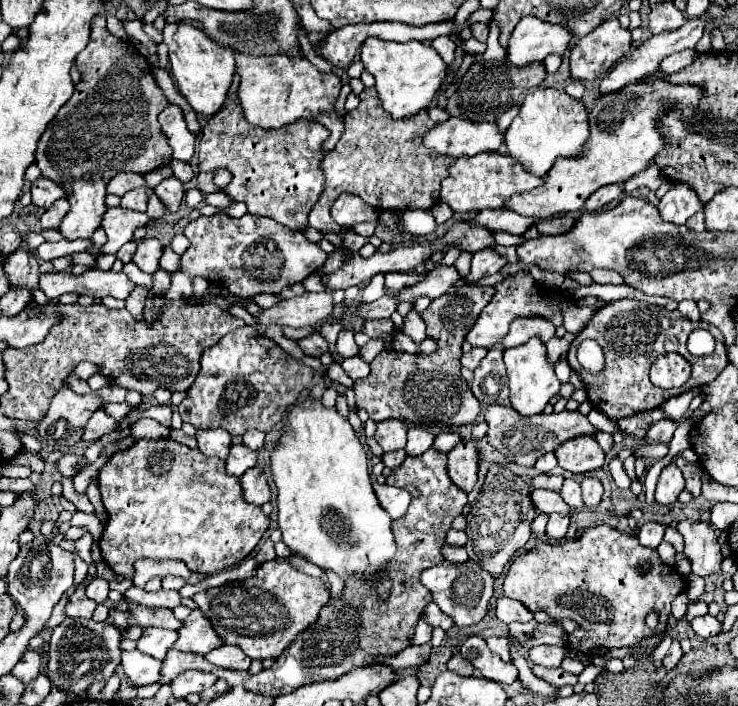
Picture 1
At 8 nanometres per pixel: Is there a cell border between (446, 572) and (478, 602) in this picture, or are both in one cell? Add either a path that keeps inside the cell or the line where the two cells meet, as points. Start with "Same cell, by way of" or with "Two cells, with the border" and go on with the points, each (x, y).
Same cell, by way of (465, 580)

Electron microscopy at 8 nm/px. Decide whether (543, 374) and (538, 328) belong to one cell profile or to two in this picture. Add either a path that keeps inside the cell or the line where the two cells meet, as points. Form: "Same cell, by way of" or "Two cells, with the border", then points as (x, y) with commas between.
Two cells, with the border (504, 350), (511, 350), (511, 348), (522, 346), (531, 338), (538, 338), (545, 344)

